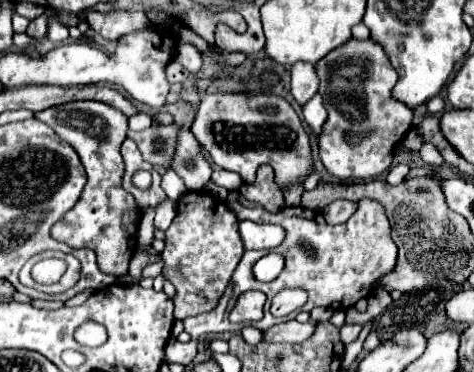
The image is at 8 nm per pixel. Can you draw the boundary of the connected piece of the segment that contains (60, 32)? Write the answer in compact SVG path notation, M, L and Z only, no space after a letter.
M51 20L51 24L49 24L49 32L47 32L47 38L53 40L53 42L63 42L63 40L69 38L69 30L67 30L65 26L61 26L61 24L57 24L57 22Z

